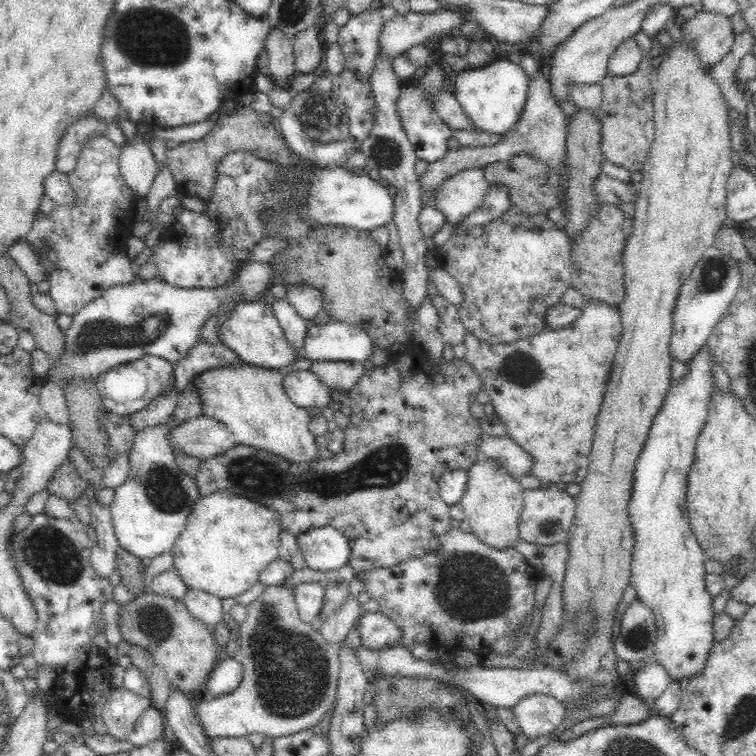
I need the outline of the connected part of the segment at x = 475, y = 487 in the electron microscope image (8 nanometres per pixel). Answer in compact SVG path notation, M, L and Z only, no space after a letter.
M479 459L468 470L468 483L458 506L462 508L471 533L475 534L484 544L497 548L513 547L520 540L520 512L524 506L525 491L516 478L507 474L496 460Z

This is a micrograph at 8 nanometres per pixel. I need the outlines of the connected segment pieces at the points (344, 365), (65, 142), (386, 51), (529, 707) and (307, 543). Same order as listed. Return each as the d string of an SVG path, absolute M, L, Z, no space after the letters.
M317 361L312 362L311 372L332 390L346 391L356 386L365 369L360 362Z
M93 113L91 116L84 116L84 118L73 122L58 143L55 154L55 170L66 174L72 172L84 143L90 136L104 136L107 123L105 120L96 118Z
M440 8L432 14L420 14L412 10L406 15L396 14L382 25L378 37L379 54L390 59L404 55L412 46L458 28L461 23L467 22L466 15L453 8Z
M542 692L524 696L520 702L516 702L516 706L510 709L516 715L520 732L524 733L528 739L554 732L566 714L564 703Z
M333 526L310 528L297 535L297 541L307 566L312 570L336 570L348 562L350 543L347 536Z

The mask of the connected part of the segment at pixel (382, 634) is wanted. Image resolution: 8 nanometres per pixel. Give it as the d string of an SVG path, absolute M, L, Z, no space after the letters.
M378 611L362 612L355 624L363 646L370 650L386 650L402 645L402 631L396 622Z

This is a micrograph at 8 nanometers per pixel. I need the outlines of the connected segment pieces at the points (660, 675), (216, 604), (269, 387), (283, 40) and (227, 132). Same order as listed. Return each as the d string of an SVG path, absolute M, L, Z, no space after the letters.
M654 658L645 659L644 666L634 670L632 677L636 695L647 703L656 700L672 681L666 669Z
M188 588L183 600L190 615L207 627L223 623L224 610L221 598L203 590L190 590Z
M252 364L212 368L194 377L193 386L202 401L202 415L216 419L232 431L236 444L262 448L293 464L320 460L315 437L309 429L311 419L303 407L293 404L284 388L283 370Z
M270 28L266 36L264 48L268 52L270 76L276 84L287 85L294 77L296 67L294 67L293 43L285 32L280 32L277 28Z
M251 106L236 107L234 112L218 120L212 130L201 140L190 140L180 143L177 148L166 148L165 158L168 167L172 169L177 192L198 196L206 202L216 182L216 163L232 151L254 151L264 160L271 160L286 166L292 163L295 155L288 148L278 127L272 124L272 120L273 118L268 113L260 114Z

